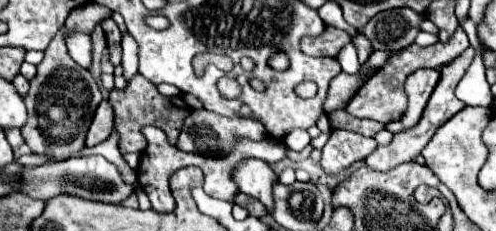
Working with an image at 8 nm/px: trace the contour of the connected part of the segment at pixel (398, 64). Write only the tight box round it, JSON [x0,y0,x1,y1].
[345,26,469,124]

